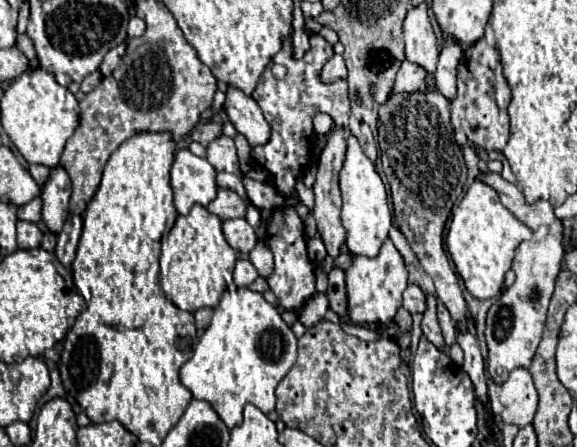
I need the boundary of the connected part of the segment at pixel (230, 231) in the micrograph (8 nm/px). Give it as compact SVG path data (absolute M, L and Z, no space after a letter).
M237 218L237 220L223 220L223 234L229 242L229 246L235 252L247 254L249 250L253 250L257 238L253 228L247 224L245 218Z

